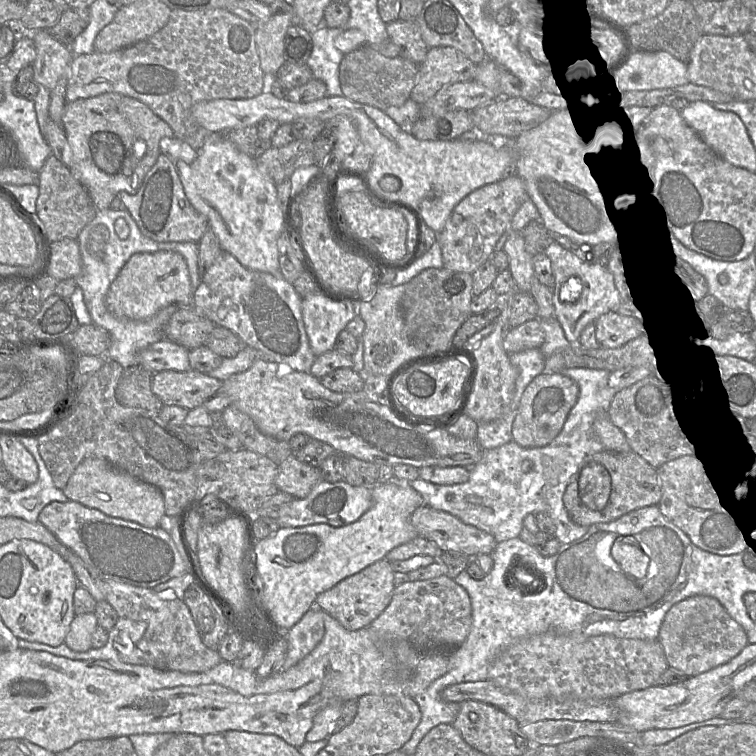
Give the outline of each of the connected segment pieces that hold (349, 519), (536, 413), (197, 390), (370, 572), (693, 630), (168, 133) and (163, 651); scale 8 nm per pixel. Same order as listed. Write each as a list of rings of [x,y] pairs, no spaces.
[[[345,480],[335,483],[320,481],[305,498],[294,498],[280,510],[277,522],[280,527],[295,528],[313,524],[329,524],[340,527],[357,521],[372,506],[372,488],[352,486]]]
[[[562,372],[543,373],[526,388],[513,424],[513,440],[522,447],[544,447],[562,431],[568,415],[579,396],[579,386]]]
[[[195,370],[161,371],[153,373],[151,389],[163,406],[173,405],[191,410],[202,406],[216,394],[222,382]]]
[[[381,559],[322,592],[317,597],[315,606],[330,614],[348,630],[369,627],[391,602],[396,587],[394,574],[392,562]]]
[[[705,595],[689,597],[673,605],[661,624],[658,641],[664,650],[668,666],[689,677],[727,663],[749,643],[743,627],[731,618],[717,599]]]
[[[113,92],[68,102],[62,115],[62,127],[72,151],[69,170],[86,188],[97,210],[109,209],[112,200],[121,191],[137,193],[161,154],[160,140],[175,137],[171,127],[147,105],[135,98]]]
[[[103,580],[106,601],[118,617],[147,623],[147,630],[138,648],[147,656],[145,664],[160,670],[183,673],[204,672],[223,661],[219,651],[208,648],[200,637],[184,600],[163,600],[152,589],[113,580]]]

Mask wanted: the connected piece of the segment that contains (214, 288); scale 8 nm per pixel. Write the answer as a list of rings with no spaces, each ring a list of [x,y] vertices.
[[[222,250],[201,277],[193,295],[195,309],[215,325],[236,333],[245,346],[253,347],[279,365],[310,373],[316,360],[302,317],[302,298],[281,274],[253,271]]]

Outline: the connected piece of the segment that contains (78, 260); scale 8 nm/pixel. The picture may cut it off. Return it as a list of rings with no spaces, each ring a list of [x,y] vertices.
[[[65,238],[51,242],[51,262],[48,275],[58,281],[76,278],[82,271],[82,257],[77,239]]]

